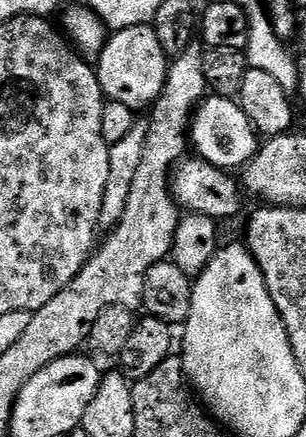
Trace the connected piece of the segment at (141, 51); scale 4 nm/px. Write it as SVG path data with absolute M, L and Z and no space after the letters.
M150 24L117 29L96 57L96 71L103 97L124 102L124 106L135 110L149 109L158 101L164 90L167 67L164 46L160 46L160 38L156 38L156 30Z

